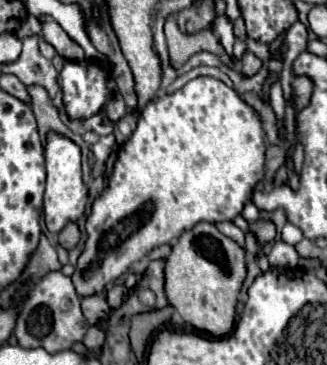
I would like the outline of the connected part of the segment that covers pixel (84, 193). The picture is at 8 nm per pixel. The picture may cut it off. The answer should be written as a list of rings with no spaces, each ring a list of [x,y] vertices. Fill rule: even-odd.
[[[50,133],[48,145],[44,149],[44,157],[46,157],[46,169],[48,169],[48,181],[46,181],[46,193],[44,193],[46,227],[52,233],[60,233],[66,223],[78,221],[84,215],[86,203],[88,203],[88,187],[82,181],[80,147],[58,133]]]

